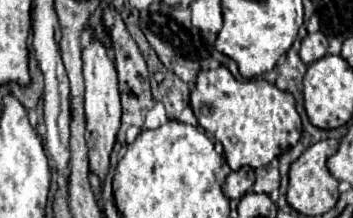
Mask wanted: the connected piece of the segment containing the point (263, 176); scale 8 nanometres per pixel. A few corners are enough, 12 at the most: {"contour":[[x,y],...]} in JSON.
{"contour":[[278,160],[256,170],[254,192],[270,194],[280,186]]}

